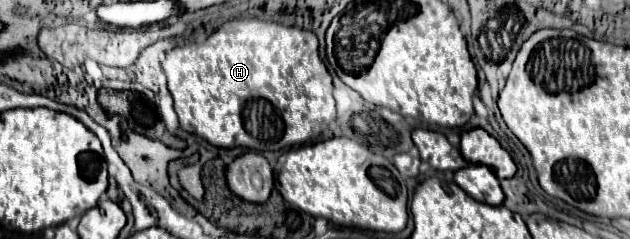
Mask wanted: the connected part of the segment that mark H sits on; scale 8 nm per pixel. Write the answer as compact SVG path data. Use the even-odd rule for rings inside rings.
M235 19L223 23L203 43L171 49L161 65L169 81L169 93L173 95L181 129L203 137L215 147L279 151L317 139L335 119L333 83L319 57L313 31L261 19Z

